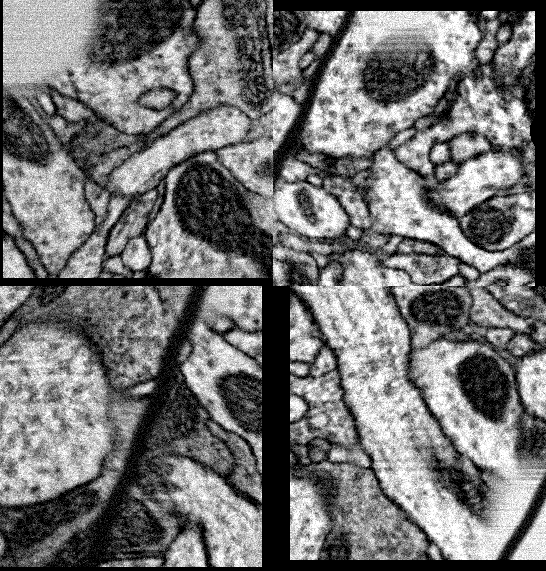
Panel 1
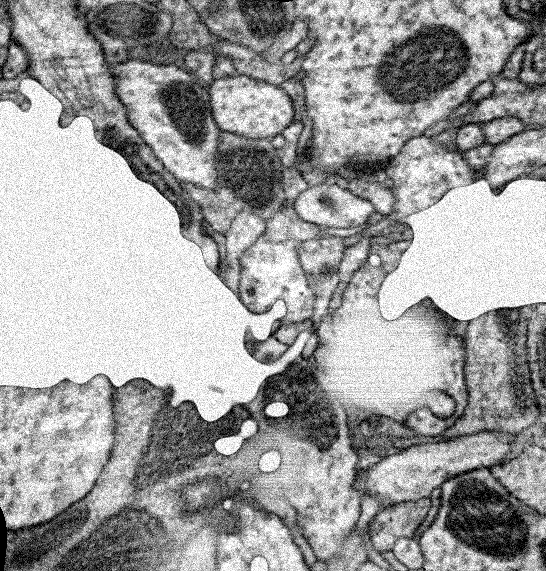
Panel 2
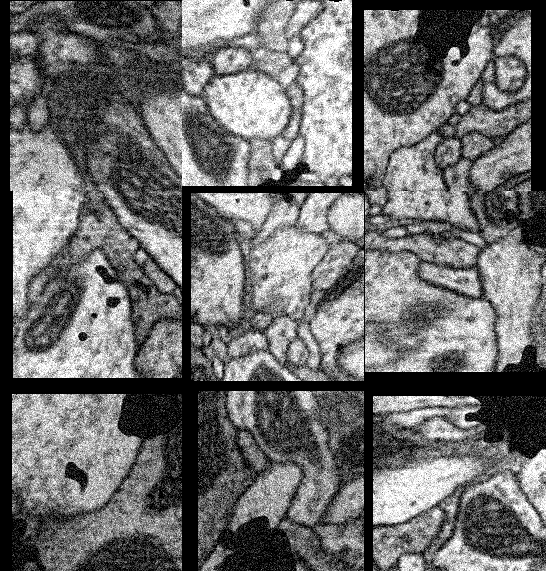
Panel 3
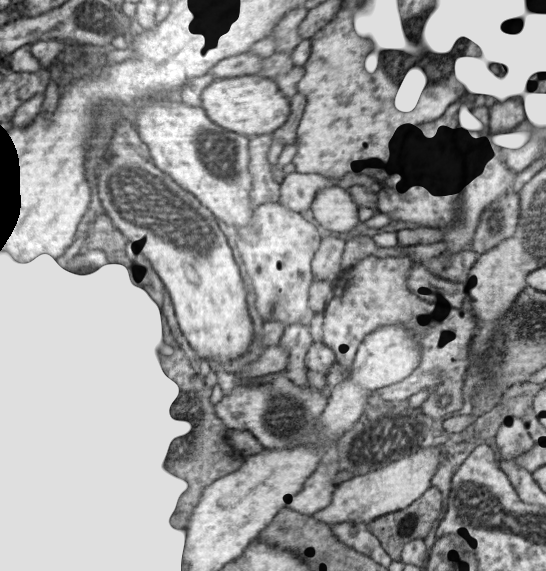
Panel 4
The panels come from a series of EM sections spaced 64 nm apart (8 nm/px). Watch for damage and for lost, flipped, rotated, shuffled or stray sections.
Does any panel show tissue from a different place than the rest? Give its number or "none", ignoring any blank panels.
none

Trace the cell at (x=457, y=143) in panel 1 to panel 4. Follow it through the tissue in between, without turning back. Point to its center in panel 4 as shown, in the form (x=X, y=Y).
(x=506, y=114)

